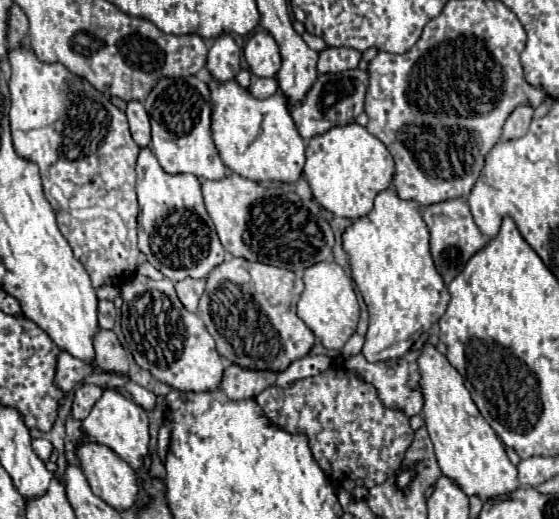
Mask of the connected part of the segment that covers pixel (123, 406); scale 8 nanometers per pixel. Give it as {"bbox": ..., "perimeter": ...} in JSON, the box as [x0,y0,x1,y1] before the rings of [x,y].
{"bbox":[82,388,148,470],"perimeter":[[[106,388],[100,400],[94,404],[92,412],[84,418],[82,426],[86,428],[86,438],[90,442],[100,442],[118,452],[134,470],[138,470],[148,458],[148,416],[142,406],[132,402],[116,388]]]}

